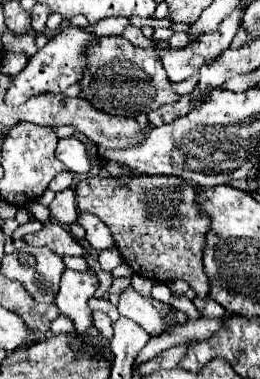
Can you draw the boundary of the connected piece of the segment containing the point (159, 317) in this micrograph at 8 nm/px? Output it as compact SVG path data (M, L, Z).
M127 286L123 292L119 292L119 300L117 300L119 314L141 324L151 336L165 332L165 324L163 324L165 308L167 306L163 302L141 296L133 286Z

